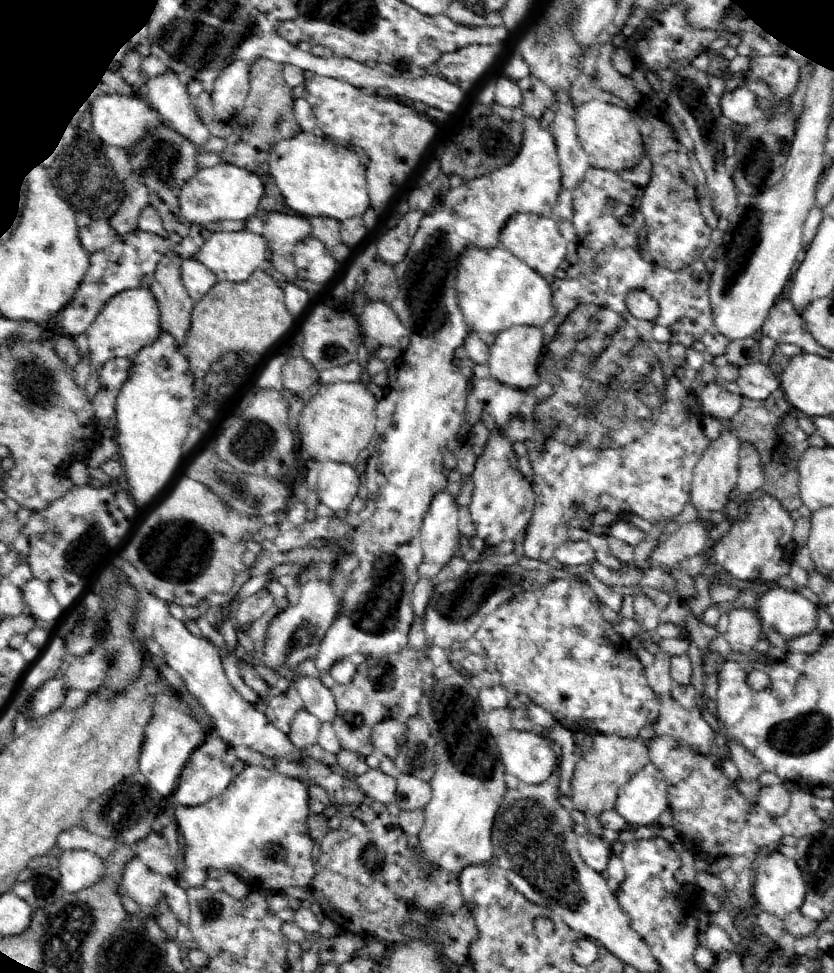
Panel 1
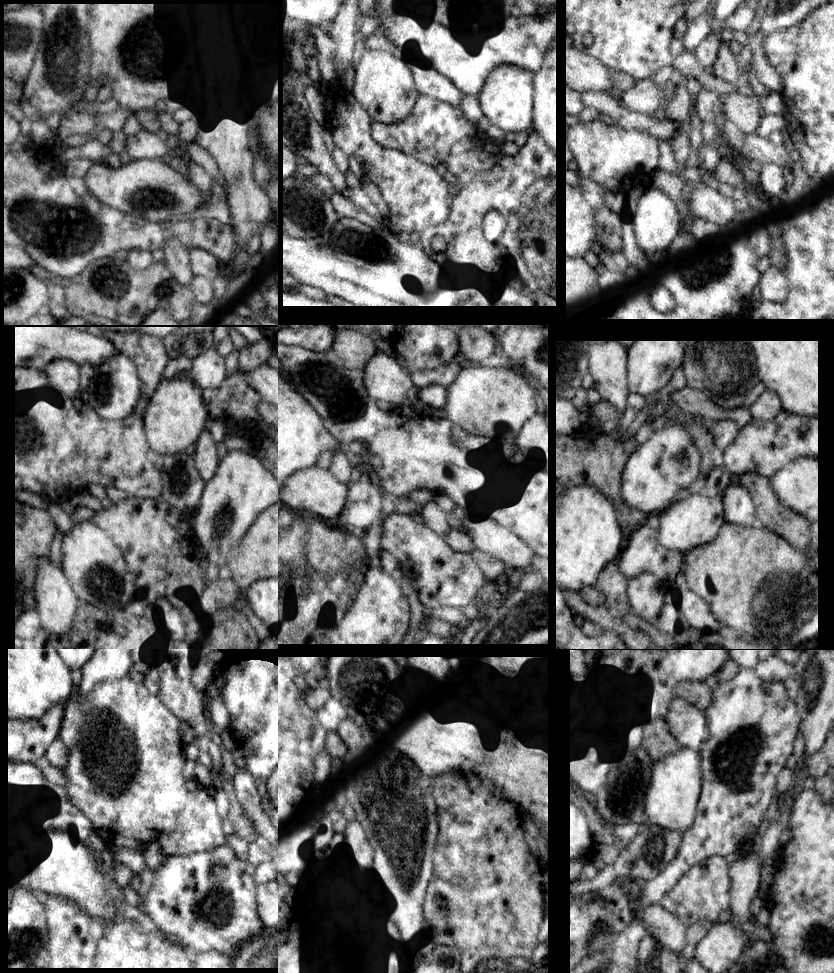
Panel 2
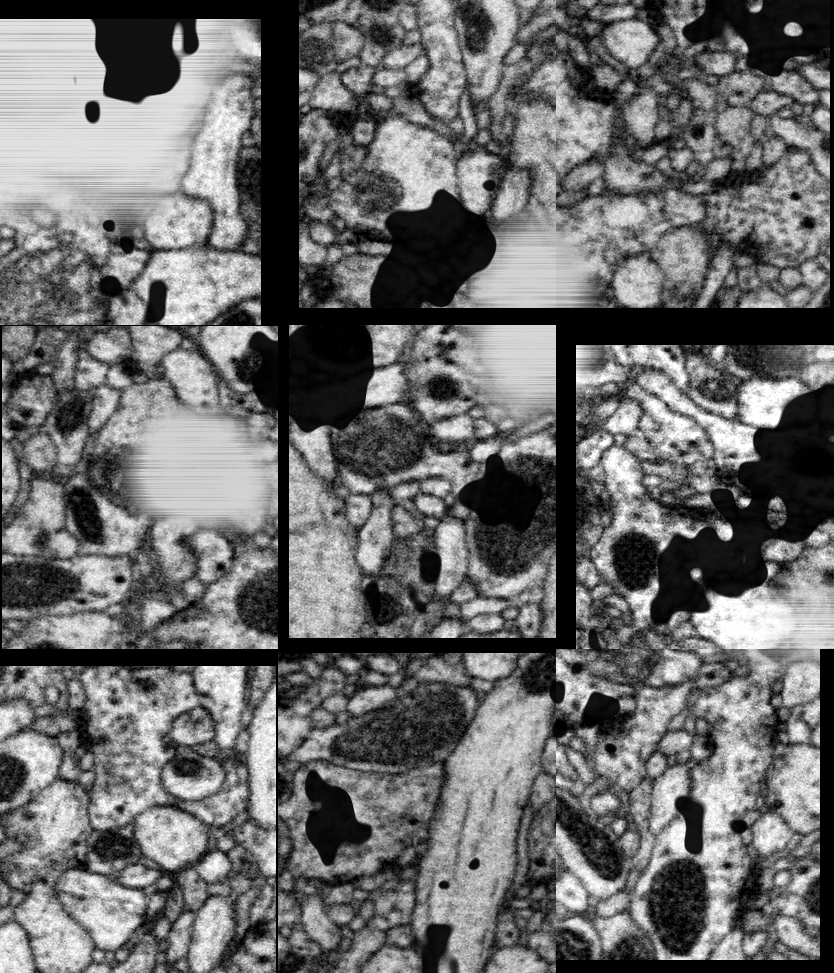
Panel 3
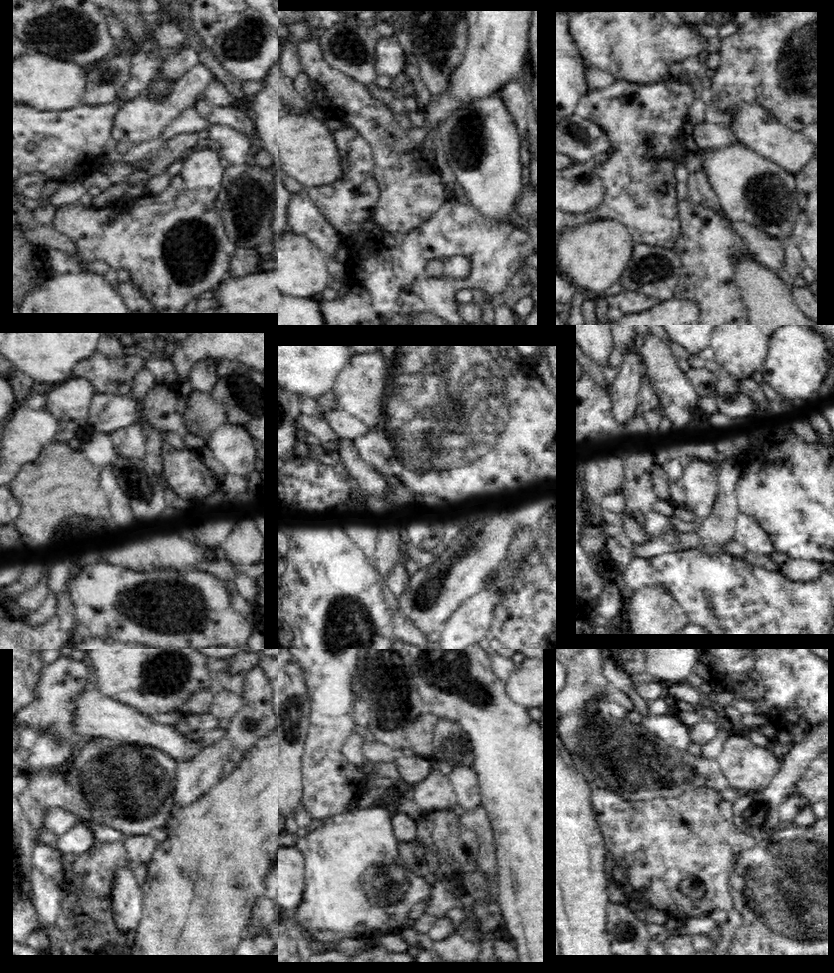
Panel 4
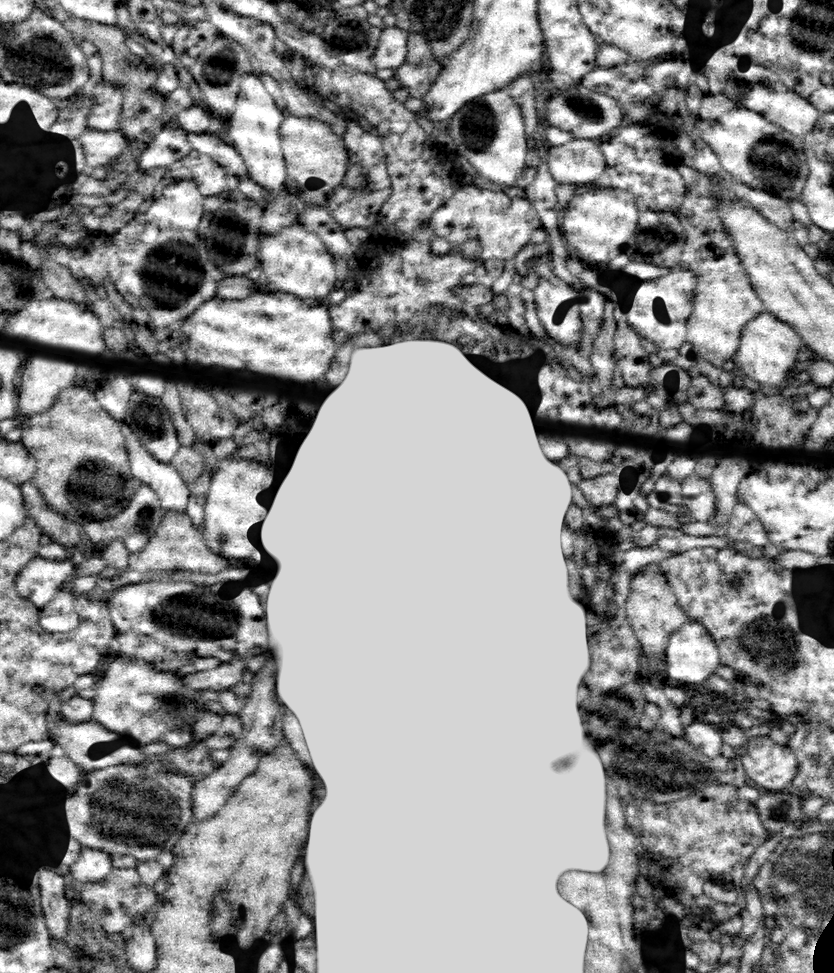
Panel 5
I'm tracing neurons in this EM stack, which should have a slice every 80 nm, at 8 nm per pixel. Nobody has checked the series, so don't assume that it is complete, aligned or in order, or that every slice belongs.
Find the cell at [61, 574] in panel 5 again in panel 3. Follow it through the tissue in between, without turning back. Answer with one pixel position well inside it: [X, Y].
[214, 554]

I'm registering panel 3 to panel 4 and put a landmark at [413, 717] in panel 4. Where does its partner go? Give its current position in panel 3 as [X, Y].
[354, 28]

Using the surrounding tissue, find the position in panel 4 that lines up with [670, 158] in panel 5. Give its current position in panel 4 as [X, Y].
[661, 186]

